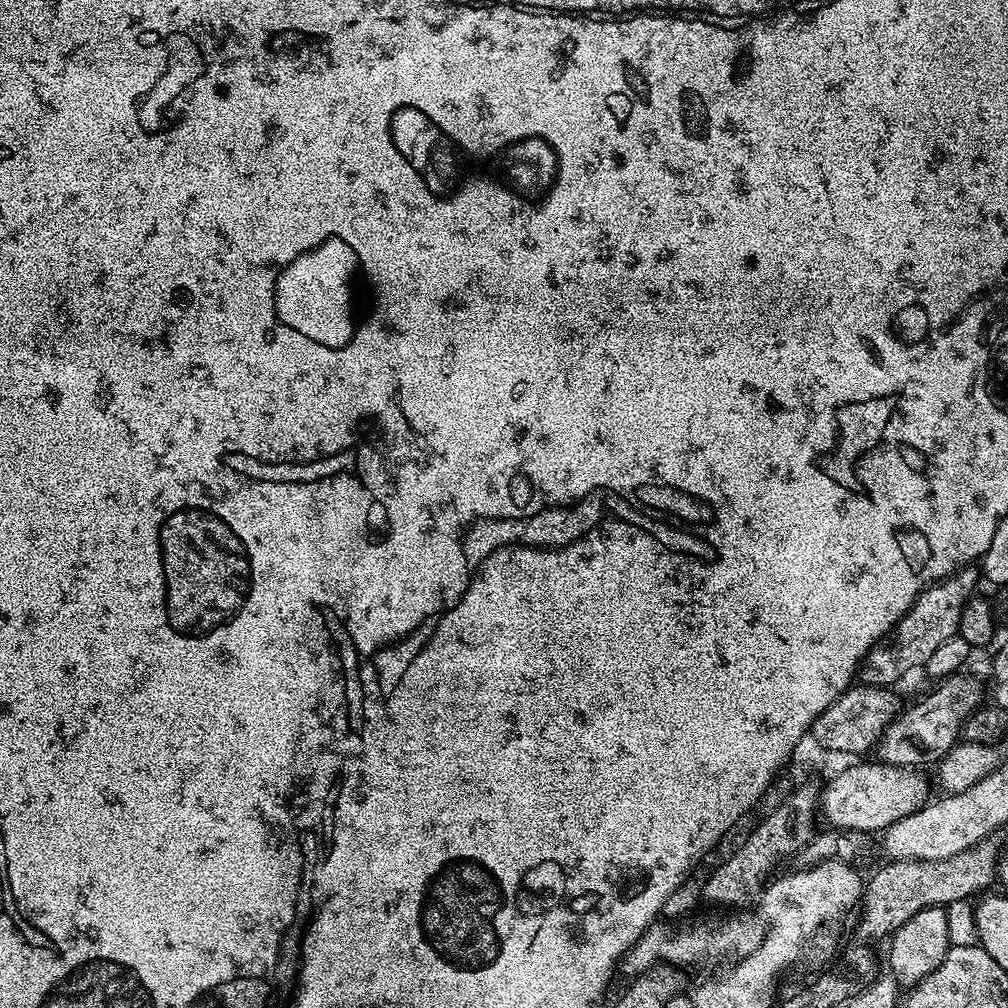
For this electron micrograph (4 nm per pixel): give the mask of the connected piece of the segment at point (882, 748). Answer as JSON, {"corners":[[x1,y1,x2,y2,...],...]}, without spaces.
{"corners":[[957,674,939,681,929,696,922,697,909,708,907,705,890,722,890,726,886,726,874,749,875,759,881,764,899,768,924,766,920,764,939,765,940,759,961,739,960,727,964,725,968,715,981,707,986,700,985,681,983,684,976,676,964,675]]}

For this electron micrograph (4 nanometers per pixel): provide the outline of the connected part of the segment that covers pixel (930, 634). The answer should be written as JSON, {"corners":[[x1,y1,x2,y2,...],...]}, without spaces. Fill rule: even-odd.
{"corners":[[965,566,953,572,947,580,938,584,929,584,920,597,910,606,910,610,892,628,892,631,878,640,872,651,864,658,858,673,863,683,873,686,892,686,895,680,903,678,907,672,923,669,926,658,934,654,937,646,942,646,946,638,954,638,960,631,962,610,971,596,977,595,976,583,981,583,982,576,975,567]]}

